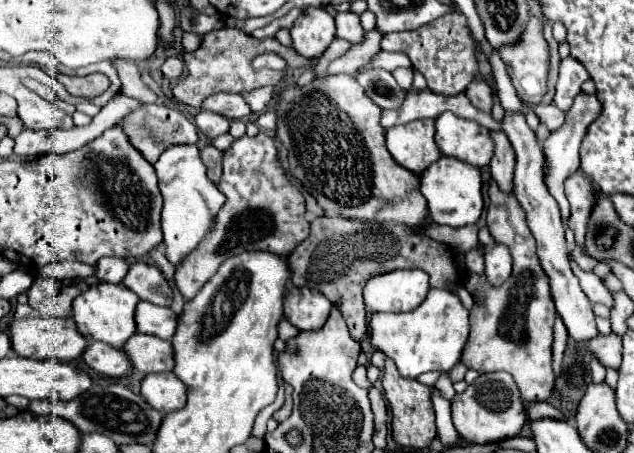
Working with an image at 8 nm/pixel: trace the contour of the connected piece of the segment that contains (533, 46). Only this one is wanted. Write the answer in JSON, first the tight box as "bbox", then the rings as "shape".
{"bbox":[498,17,548,105],"shape":[[[530,17],[524,41],[498,51],[520,101],[538,105],[546,93],[548,75],[548,45],[542,37],[542,23]]]}

